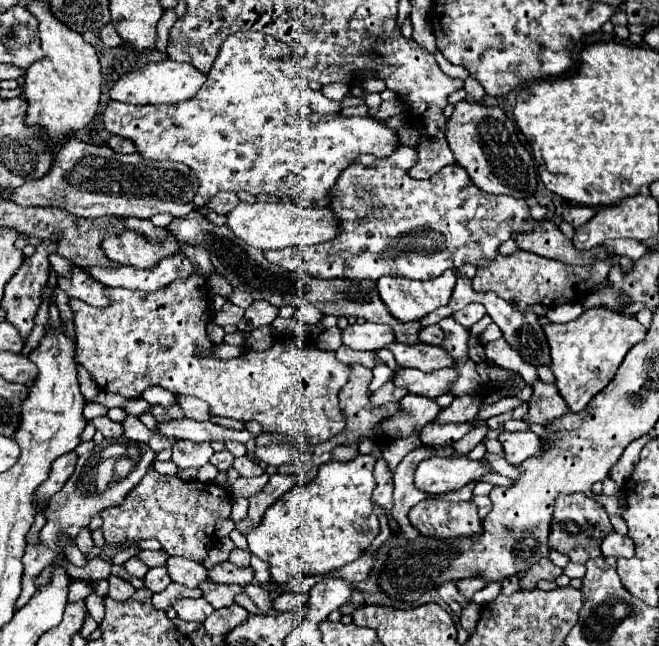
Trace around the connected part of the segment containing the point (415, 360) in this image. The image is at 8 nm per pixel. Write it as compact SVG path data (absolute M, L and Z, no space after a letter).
M391 342L385 348L393 352L395 362L403 368L417 368L417 370L423 370L423 372L433 372L433 370L447 368L447 366L453 364L451 356L443 348L423 344L423 342L417 342L417 344Z

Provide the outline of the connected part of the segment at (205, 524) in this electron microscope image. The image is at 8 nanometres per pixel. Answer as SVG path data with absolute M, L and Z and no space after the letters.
M151 468L139 482L137 490L133 490L133 494L129 494L121 506L105 510L101 518L105 542L111 546L133 542L133 548L139 552L137 542L155 538L169 556L183 556L203 564L209 550L217 544L217 520L231 518L231 494L215 482L185 482L179 476L165 476Z

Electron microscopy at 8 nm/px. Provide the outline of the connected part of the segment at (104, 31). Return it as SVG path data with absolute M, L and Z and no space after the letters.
M107 24L107 26L103 26L103 28L99 30L99 38L101 38L101 42L103 42L105 46L109 46L109 48L115 48L115 46L121 44L121 38L119 38L119 34L115 32L115 28L113 28L111 24Z

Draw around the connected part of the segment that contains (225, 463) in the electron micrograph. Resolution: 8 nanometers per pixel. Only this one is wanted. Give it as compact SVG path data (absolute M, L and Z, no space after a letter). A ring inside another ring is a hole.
M221 450L221 452L215 452L215 454L209 458L209 462L211 462L213 466L217 466L219 470L227 470L227 468L231 466L231 462L233 462L233 454L231 454L229 450Z

